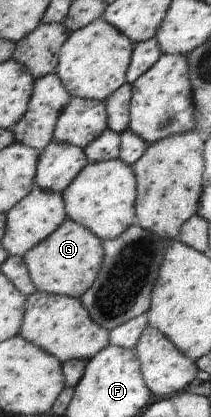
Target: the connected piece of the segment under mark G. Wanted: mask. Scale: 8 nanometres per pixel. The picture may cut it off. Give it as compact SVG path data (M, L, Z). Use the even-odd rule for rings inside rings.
M68 218L55 233L23 258L38 291L81 299L98 280L105 259L103 245L101 238Z

